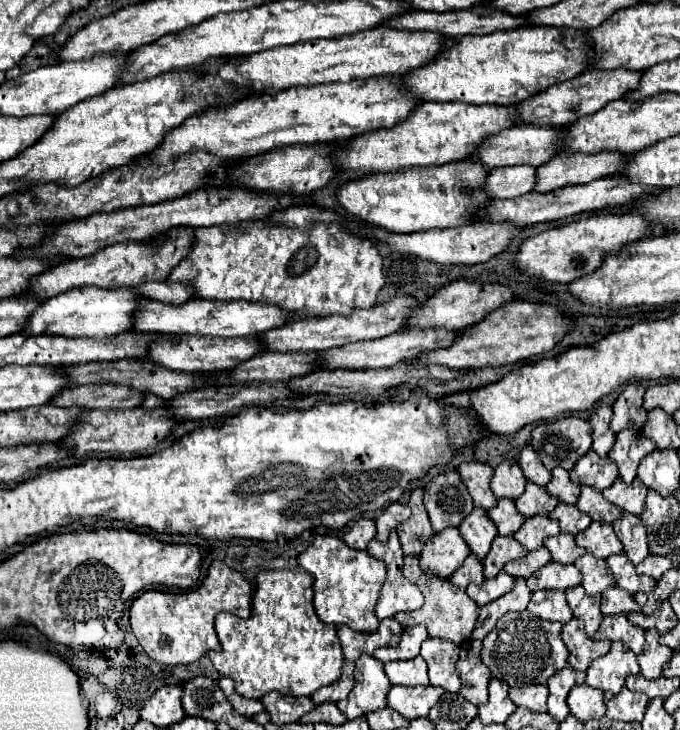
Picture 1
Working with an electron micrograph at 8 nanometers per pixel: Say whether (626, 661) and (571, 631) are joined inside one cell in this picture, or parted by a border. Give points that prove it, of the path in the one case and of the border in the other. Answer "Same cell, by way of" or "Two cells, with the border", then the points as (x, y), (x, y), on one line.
Two cells, with the border (590, 666), (592, 665), (593, 661), (596, 661), (598, 658), (601, 658), (602, 656), (608, 654), (611, 648), (611, 642)

